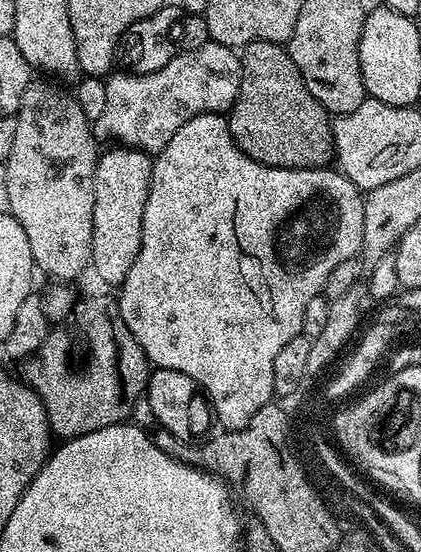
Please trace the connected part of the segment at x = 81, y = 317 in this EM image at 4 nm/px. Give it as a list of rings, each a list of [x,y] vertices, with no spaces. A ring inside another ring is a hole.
[[[89,295],[75,307],[77,327],[85,338],[89,356],[85,368],[76,375],[69,368],[69,335],[65,331],[50,330],[47,341],[24,364],[27,382],[36,391],[47,409],[49,427],[58,440],[68,441],[95,433],[107,425],[124,423],[130,418],[132,404],[146,394],[149,386],[151,364],[143,353],[139,341],[131,337],[131,329],[115,310],[112,298],[105,295]]]

